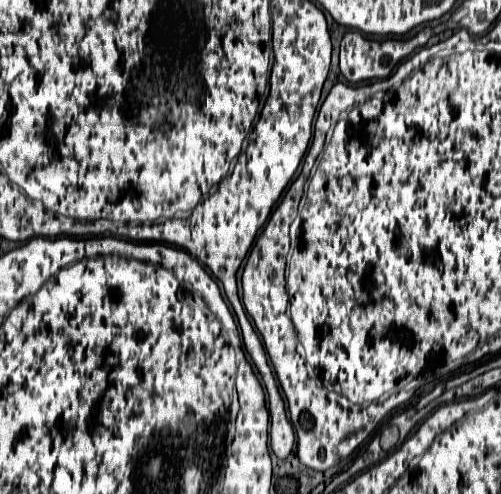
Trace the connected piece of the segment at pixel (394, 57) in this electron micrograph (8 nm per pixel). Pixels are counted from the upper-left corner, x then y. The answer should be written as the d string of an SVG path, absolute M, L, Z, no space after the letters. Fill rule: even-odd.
M422 28L418 34L414 34L412 38L408 40L396 40L396 38L390 38L390 40L368 40L364 38L360 32L346 32L344 38L342 38L342 44L340 44L340 72L344 74L344 78L348 82L366 82L366 80L382 80L382 78L388 78L394 68L398 66L398 62L406 56L410 56L416 48L422 48L432 36L432 30L430 28Z

